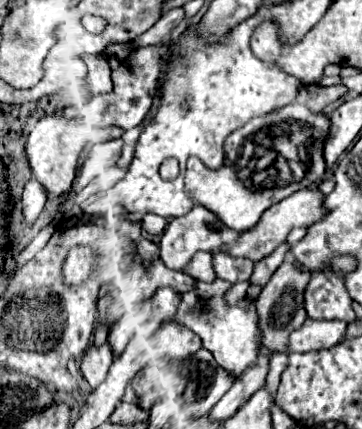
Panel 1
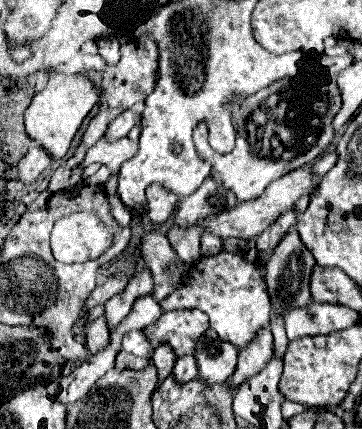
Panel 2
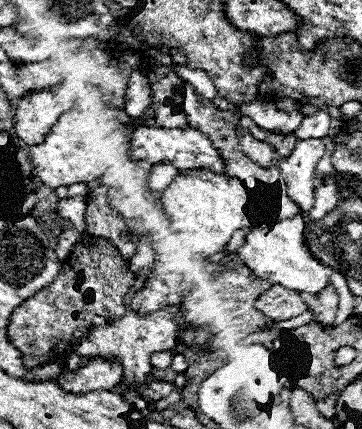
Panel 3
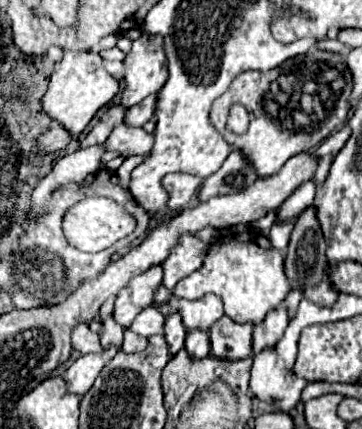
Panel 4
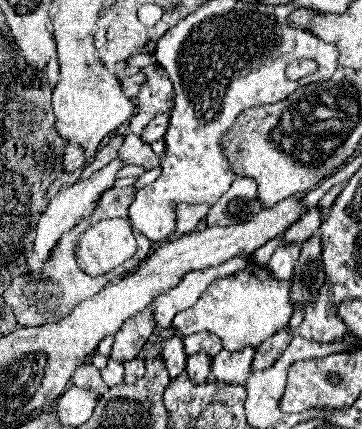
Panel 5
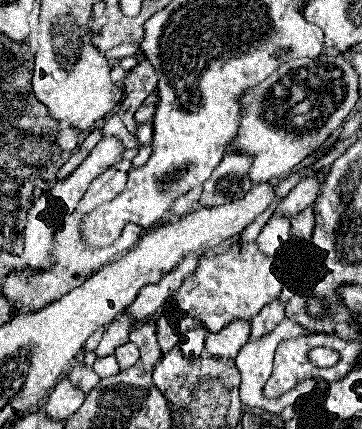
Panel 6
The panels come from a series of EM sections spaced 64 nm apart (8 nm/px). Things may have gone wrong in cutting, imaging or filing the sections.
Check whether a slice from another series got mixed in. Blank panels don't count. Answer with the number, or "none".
3

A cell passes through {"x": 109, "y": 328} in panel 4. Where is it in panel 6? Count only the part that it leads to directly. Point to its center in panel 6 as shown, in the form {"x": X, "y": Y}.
{"x": 107, "y": 366}

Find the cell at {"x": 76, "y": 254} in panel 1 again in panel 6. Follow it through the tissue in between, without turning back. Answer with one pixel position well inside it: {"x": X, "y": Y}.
{"x": 215, "y": 41}

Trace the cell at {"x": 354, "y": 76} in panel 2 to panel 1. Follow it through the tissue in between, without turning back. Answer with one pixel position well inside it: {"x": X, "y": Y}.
{"x": 346, "y": 121}

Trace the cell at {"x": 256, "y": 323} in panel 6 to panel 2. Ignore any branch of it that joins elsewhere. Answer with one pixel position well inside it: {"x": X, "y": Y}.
{"x": 253, "y": 360}

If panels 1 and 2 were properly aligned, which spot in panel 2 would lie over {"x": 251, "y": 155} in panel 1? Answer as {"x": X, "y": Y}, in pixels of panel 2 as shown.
{"x": 259, "y": 133}

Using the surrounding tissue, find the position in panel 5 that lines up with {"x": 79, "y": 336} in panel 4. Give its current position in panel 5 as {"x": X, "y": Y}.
{"x": 77, "y": 362}

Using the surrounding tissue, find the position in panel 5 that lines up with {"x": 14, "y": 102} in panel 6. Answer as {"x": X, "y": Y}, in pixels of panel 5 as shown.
{"x": 32, "y": 113}

